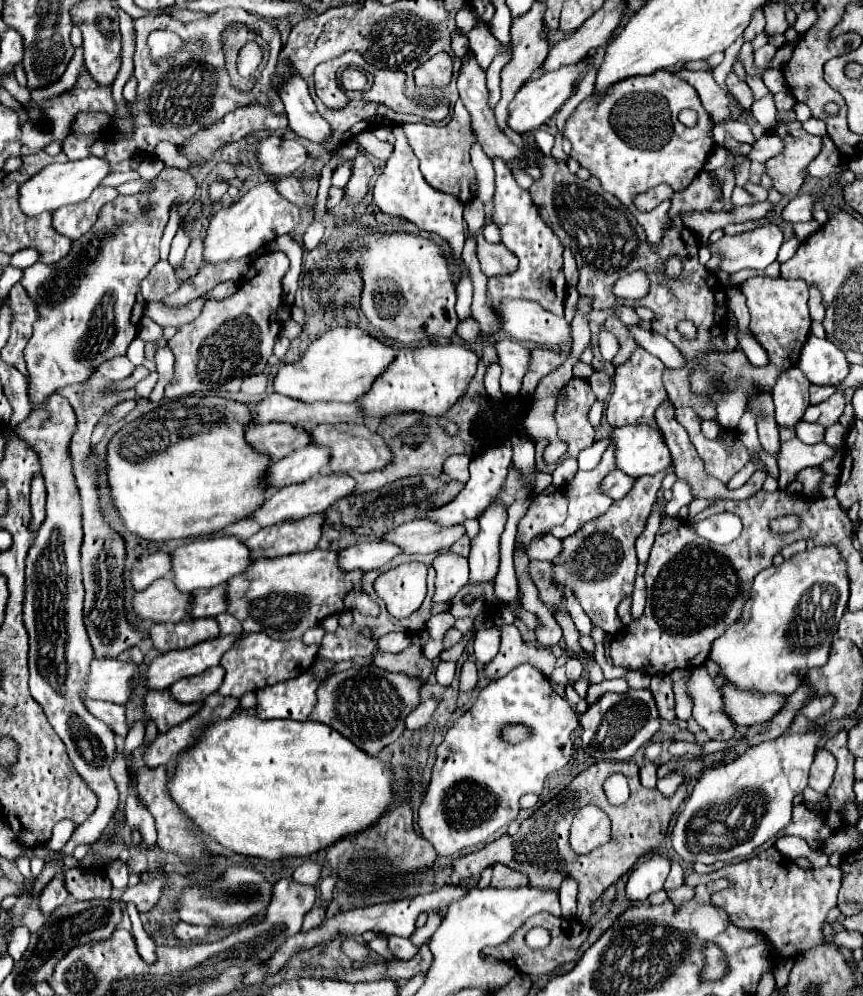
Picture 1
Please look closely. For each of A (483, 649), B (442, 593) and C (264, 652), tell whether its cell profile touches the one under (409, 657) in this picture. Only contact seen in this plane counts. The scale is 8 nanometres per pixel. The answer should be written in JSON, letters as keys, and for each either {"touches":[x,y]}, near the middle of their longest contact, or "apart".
{"A":"apart","B":"apart","C":"apart"}

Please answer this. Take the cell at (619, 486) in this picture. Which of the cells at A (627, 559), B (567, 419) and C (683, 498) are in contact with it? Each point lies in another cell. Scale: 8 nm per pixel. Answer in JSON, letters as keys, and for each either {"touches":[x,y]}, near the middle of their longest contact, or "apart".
{"A":{"touches":[627,493]},"B":"apart","C":"apart"}

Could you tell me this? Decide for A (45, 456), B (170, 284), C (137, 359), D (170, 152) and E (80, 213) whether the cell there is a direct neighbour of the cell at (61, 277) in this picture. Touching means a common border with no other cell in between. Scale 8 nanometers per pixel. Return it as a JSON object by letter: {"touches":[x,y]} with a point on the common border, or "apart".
{"A":{"touches":[45,403]},"B":{"touches":[143,279]},"C":{"touches":[129,345]},"D":{"touches":[176,168]},"E":{"touches":[96,218]}}

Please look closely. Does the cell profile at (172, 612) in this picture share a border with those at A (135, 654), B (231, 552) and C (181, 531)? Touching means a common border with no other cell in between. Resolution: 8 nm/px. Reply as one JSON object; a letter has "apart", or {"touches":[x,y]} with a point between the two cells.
{"A":"apart","B":{"touches":[176,588]},"C":"apart"}

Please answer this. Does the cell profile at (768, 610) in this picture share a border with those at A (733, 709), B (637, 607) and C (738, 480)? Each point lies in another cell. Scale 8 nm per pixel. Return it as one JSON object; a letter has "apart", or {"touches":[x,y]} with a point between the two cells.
{"A":{"touches":[750,690]},"B":"apart","C":"apart"}

